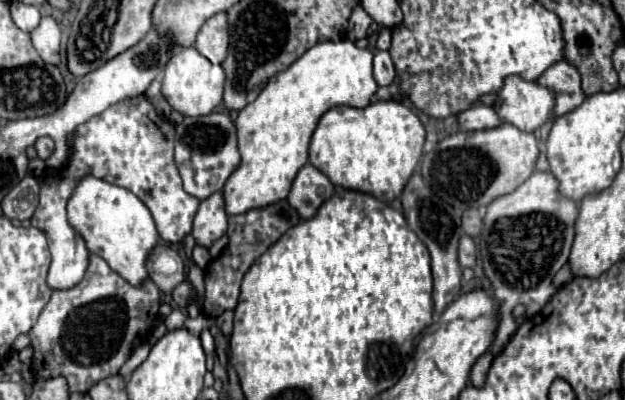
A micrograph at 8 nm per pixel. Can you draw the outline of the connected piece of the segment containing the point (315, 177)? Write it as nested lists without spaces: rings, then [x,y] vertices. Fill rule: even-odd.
[[[305,165],[291,187],[291,193],[287,197],[289,205],[297,209],[301,221],[315,217],[317,209],[333,195],[333,185],[331,181],[313,165]]]

